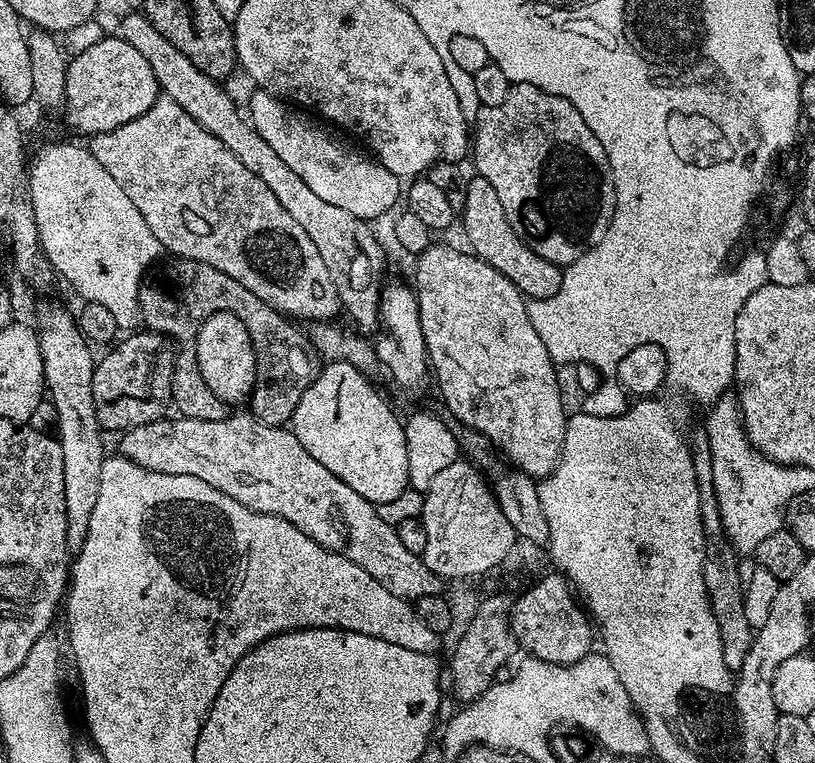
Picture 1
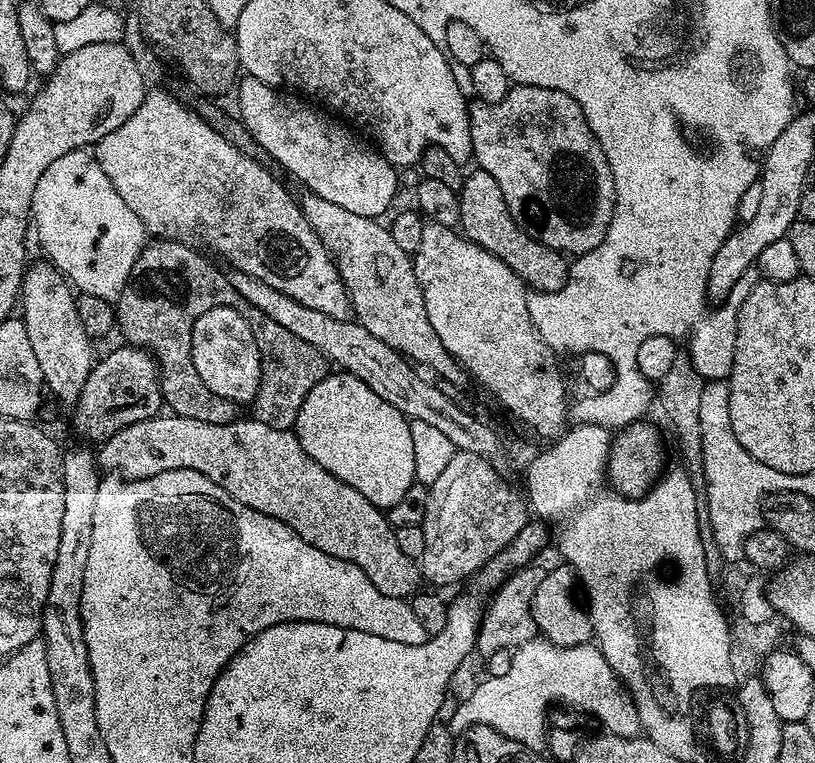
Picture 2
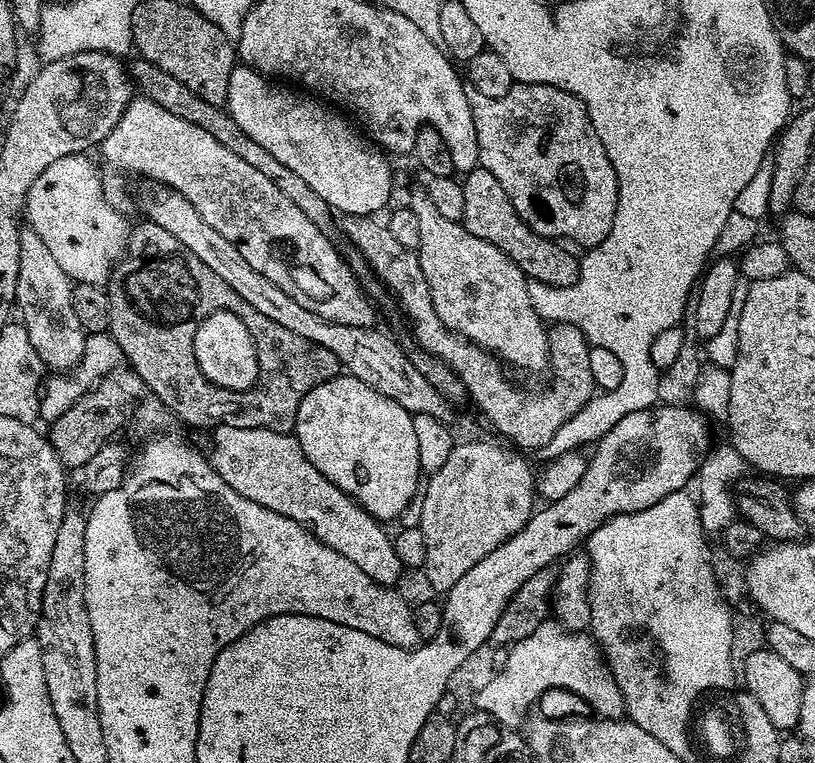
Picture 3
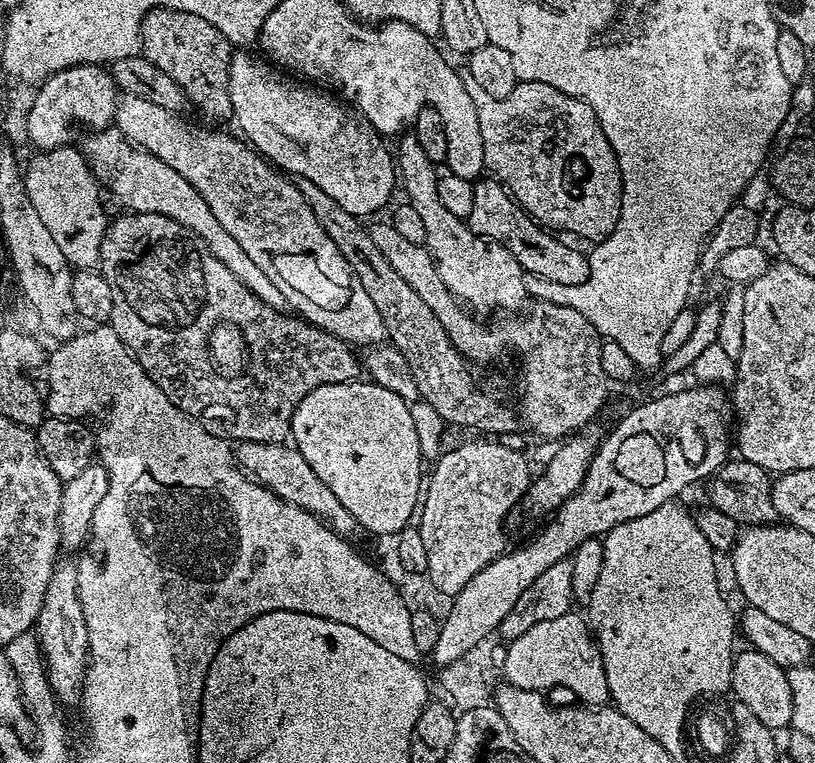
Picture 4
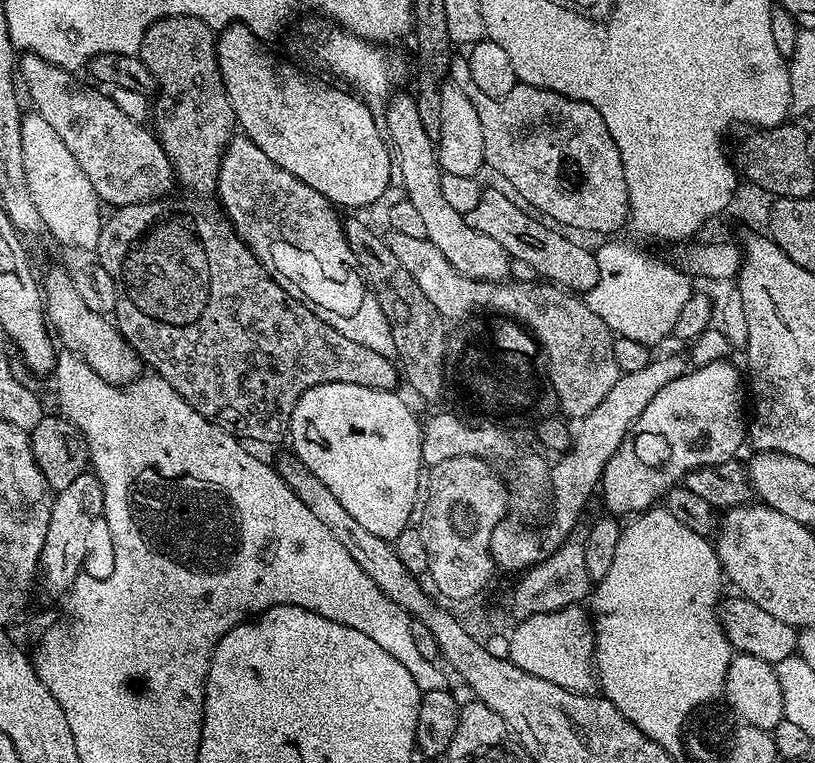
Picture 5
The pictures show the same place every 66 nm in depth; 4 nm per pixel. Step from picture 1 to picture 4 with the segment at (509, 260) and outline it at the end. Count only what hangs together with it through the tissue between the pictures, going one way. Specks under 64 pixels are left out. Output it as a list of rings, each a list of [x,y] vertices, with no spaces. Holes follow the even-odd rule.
[[[495,178],[477,179],[474,183],[474,207],[467,218],[467,225],[474,230],[474,234],[485,240],[498,242],[514,258],[525,272],[534,274],[538,278],[546,278],[558,286],[578,286],[588,280],[590,266],[587,255],[568,244],[563,244],[559,235],[539,225],[519,204],[513,200],[508,189]]]

